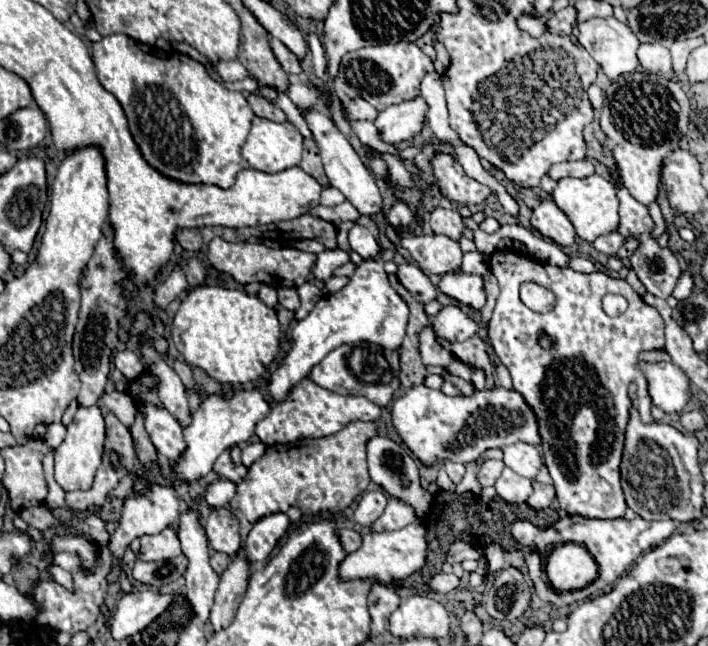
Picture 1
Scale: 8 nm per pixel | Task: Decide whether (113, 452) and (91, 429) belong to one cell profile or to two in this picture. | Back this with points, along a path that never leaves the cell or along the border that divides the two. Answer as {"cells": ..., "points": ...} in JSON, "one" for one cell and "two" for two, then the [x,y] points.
{"cells":"two","points":[[67,493],[71,491],[86,491],[93,486],[96,472],[103,458],[105,444],[104,412]]}

